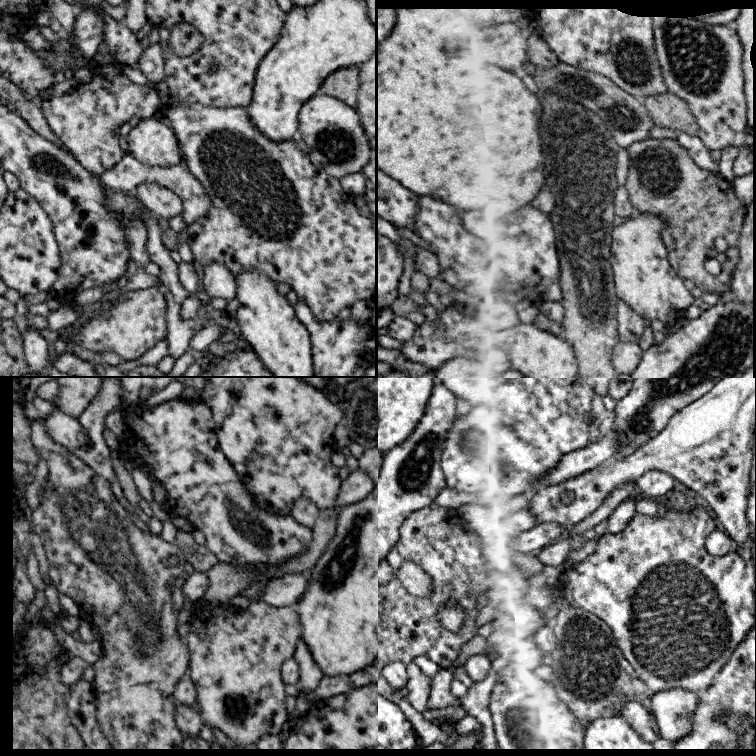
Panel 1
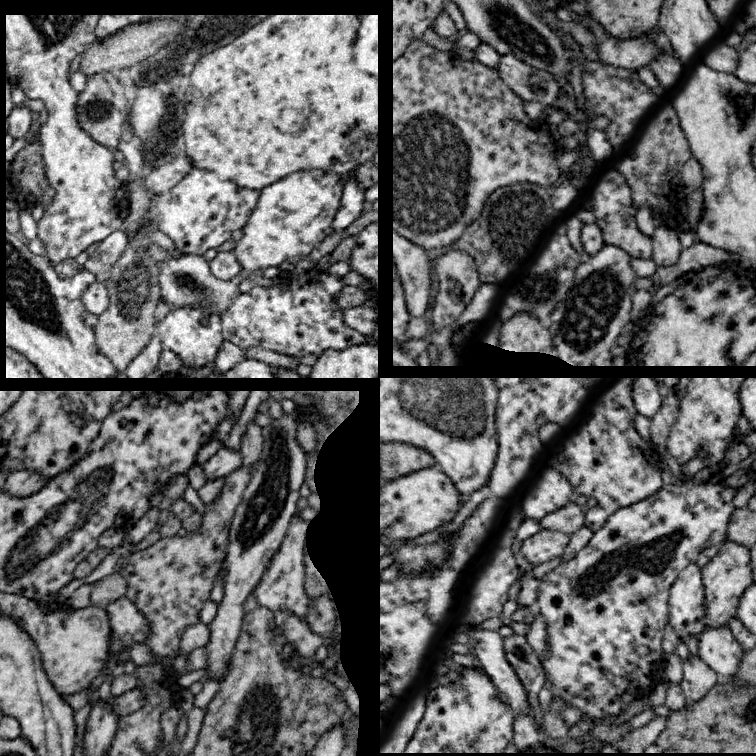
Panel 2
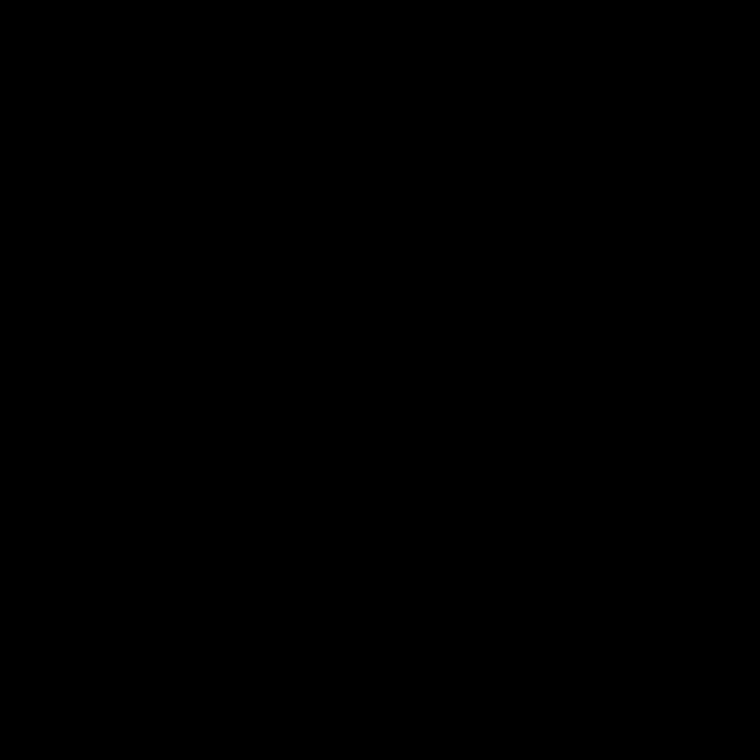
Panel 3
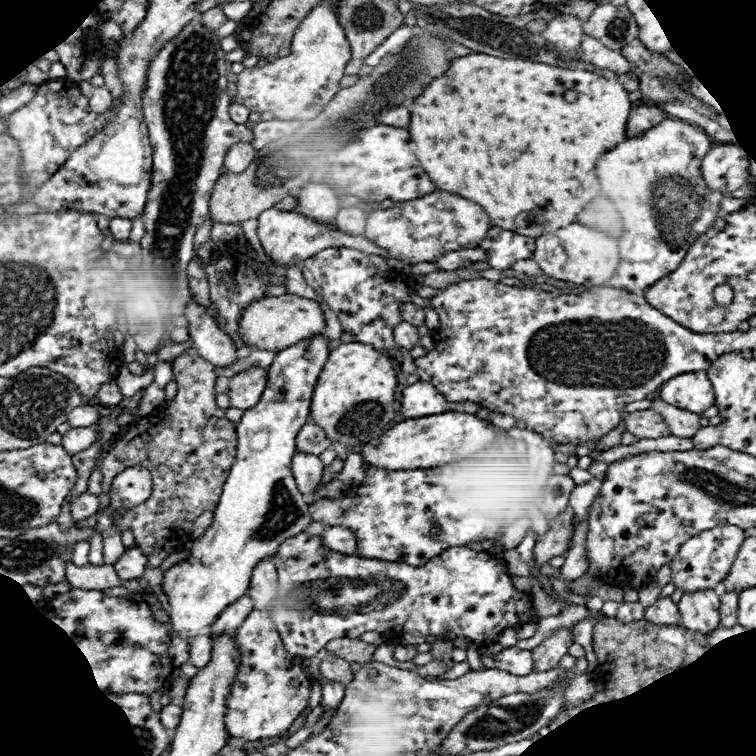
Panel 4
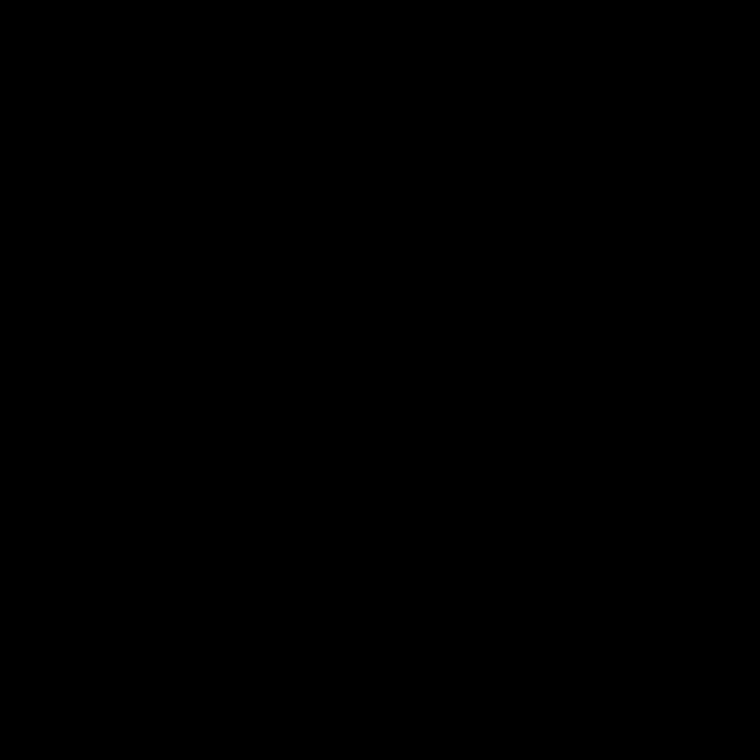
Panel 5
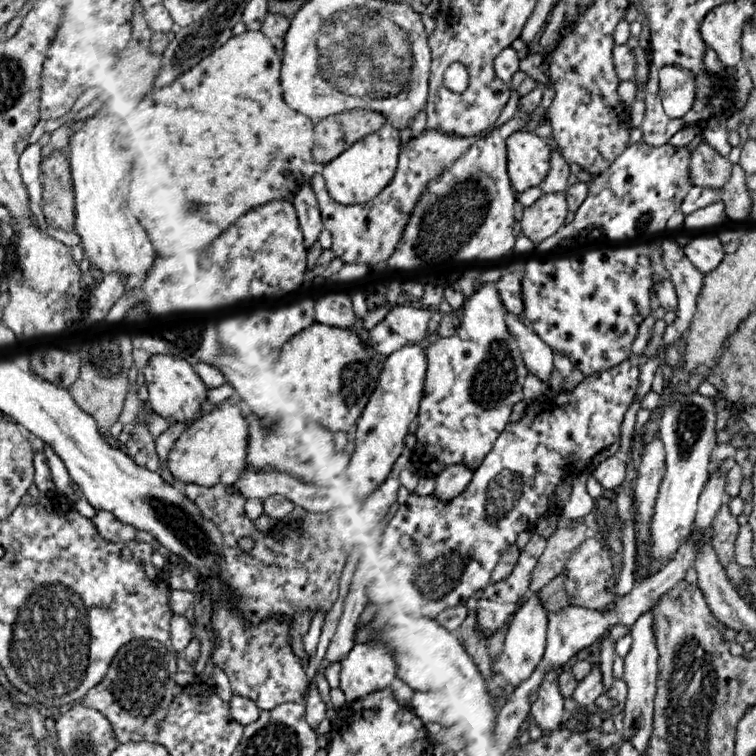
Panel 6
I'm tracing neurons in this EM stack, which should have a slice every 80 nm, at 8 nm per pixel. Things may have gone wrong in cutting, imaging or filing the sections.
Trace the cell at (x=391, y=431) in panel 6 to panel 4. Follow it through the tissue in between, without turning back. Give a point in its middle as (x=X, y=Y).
(x=426, y=442)

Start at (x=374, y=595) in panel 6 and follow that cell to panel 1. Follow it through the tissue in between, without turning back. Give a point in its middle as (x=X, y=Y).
(x=284, y=591)

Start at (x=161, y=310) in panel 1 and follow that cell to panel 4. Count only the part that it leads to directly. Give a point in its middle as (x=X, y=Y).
(x=554, y=541)

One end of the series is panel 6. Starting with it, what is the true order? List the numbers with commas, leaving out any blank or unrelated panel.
6, 2, 4, 1

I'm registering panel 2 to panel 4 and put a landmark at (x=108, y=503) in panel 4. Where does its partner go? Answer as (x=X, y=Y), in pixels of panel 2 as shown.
(x=607, y=219)

